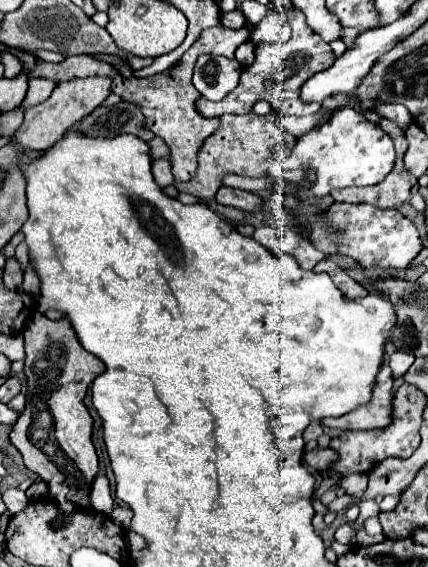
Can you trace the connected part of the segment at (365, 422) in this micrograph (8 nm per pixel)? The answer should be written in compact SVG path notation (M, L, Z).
M382 363L372 389L372 399L366 405L360 405L358 409L342 417L322 419L322 425L334 429L380 429L388 425L390 405L392 405L392 371L386 363Z

